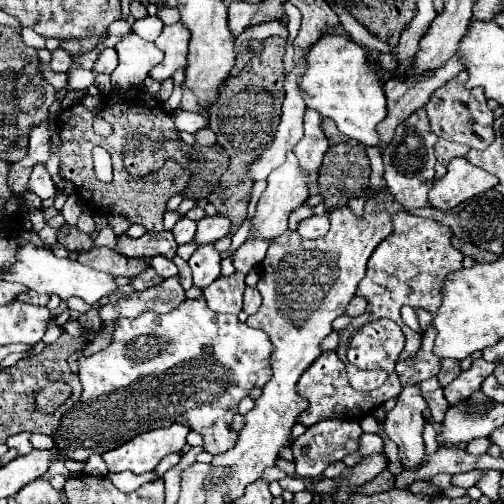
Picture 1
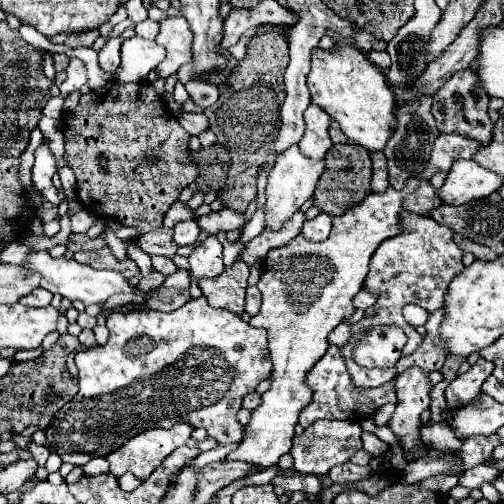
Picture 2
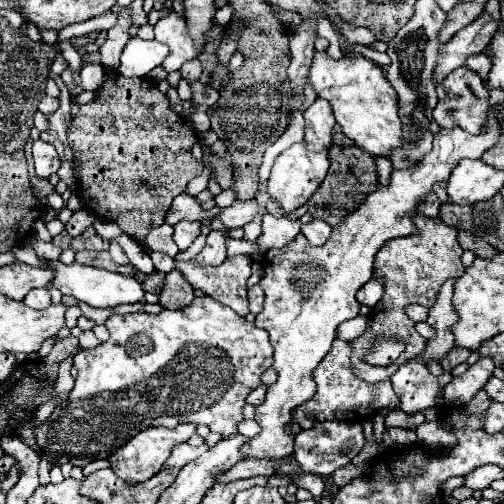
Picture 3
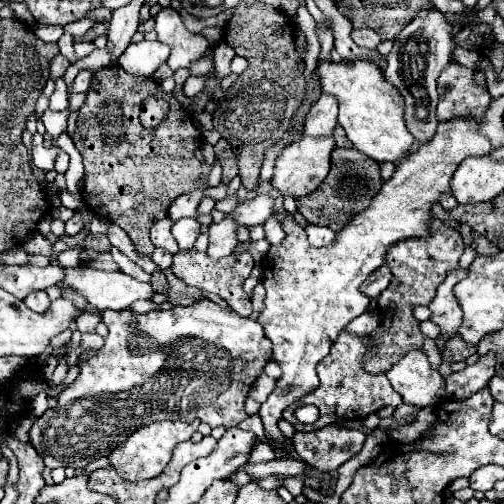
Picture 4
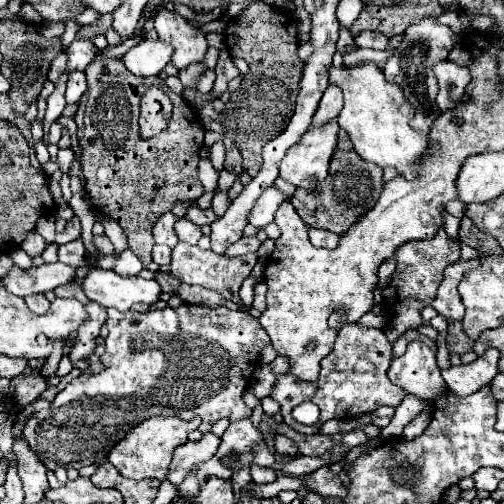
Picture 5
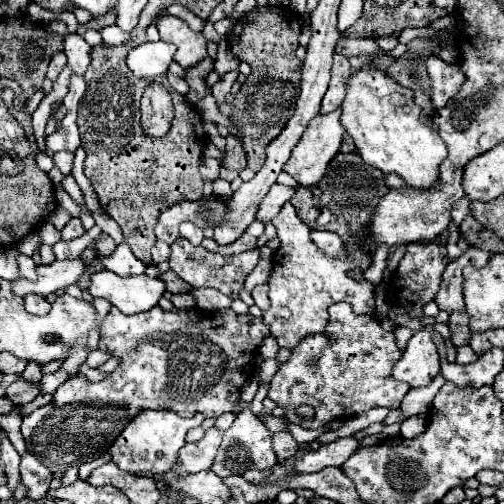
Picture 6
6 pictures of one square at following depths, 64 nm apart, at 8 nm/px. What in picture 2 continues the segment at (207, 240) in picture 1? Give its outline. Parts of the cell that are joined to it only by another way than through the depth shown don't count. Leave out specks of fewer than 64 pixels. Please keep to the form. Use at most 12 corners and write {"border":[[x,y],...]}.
{"border":[[230,208],[198,218],[208,236],[238,230],[244,216]]}

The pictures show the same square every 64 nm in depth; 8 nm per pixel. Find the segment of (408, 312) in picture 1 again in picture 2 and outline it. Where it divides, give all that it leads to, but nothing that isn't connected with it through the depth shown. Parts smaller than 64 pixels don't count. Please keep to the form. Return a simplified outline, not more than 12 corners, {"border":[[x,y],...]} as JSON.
{"border":[[404,306],[404,318],[416,328],[428,320],[420,306]]}

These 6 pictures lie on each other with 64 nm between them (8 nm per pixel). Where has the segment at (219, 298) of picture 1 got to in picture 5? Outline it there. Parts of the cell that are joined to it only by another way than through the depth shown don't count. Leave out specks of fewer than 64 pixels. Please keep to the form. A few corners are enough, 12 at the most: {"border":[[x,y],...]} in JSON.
{"border":[[184,242],[172,250],[170,274],[222,294],[238,296],[258,256],[228,258]]}

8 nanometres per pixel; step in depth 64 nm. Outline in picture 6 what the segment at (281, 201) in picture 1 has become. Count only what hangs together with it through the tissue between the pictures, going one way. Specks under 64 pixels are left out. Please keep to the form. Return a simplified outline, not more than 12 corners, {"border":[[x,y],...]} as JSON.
{"border":[[340,110],[310,120],[282,170],[318,184],[338,154]]}

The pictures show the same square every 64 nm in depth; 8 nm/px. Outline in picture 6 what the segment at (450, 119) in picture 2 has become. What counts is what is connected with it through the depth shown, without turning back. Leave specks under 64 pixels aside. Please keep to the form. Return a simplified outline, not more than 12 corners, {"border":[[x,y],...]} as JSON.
{"border":[[426,60],[432,102],[442,108],[466,76],[458,64]]}

